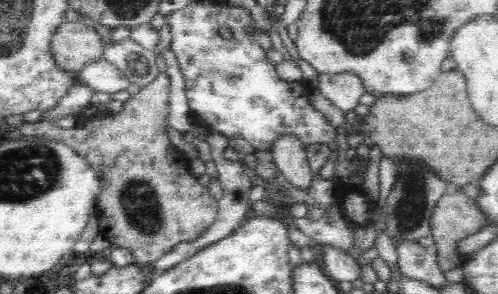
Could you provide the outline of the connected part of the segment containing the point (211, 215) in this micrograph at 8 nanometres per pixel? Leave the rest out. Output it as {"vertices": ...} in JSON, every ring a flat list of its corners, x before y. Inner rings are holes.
{"vertices":[[160,72,155,80,139,93,131,95,124,102,124,108,118,114,101,109,100,115,79,122,75,127,63,128,47,118,34,123,26,123,18,128,21,138,49,139,65,144,75,153,89,162,90,168,100,181,96,216,100,233,111,243,111,247,121,247,133,251,134,262,139,265,159,260,181,242,196,240,215,223,218,214,218,202,209,194,207,186,191,174,189,158,175,147,167,135,167,110,169,110,169,77]]}

